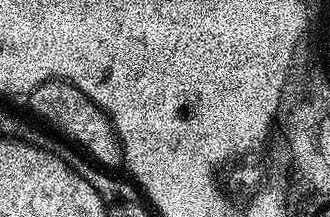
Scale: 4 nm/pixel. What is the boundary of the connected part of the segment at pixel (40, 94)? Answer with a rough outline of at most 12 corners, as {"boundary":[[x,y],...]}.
{"boundary":[[68,80],[25,103],[100,169],[123,164],[111,120]]}

